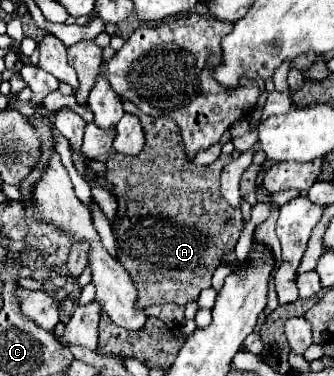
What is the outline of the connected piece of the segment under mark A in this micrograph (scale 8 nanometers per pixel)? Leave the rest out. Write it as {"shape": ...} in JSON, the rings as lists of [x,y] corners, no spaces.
{"shape":[[[124,101],[124,111],[140,119],[146,135],[146,145],[144,151],[136,155],[136,159],[128,159],[126,155],[115,152],[106,161],[106,179],[114,185],[118,201],[118,219],[112,225],[118,247],[118,261],[136,283],[138,307],[144,309],[160,303],[186,305],[188,301],[196,301],[202,289],[210,287],[214,269],[224,261],[228,253],[234,251],[244,227],[240,207],[230,207],[228,201],[220,195],[220,173],[232,161],[232,157],[218,157],[212,165],[198,167],[186,159],[176,121],[168,117],[144,115],[132,101]]]}

